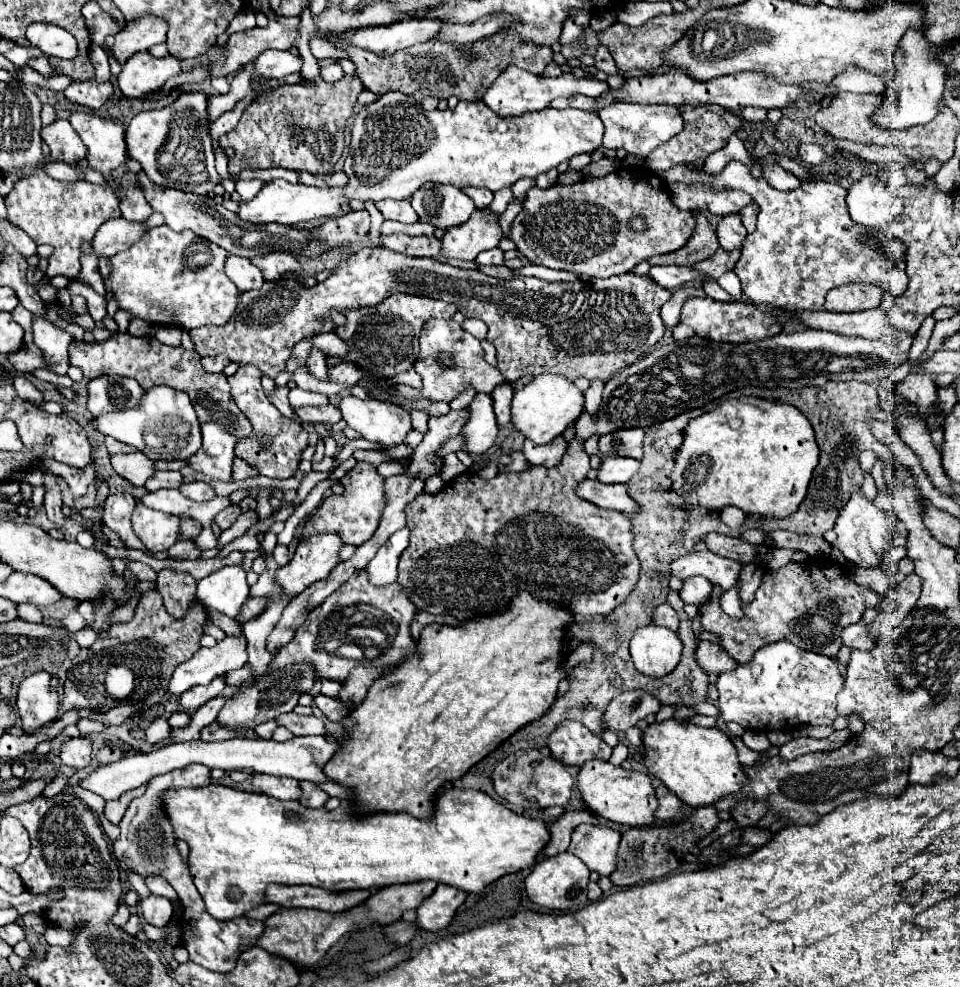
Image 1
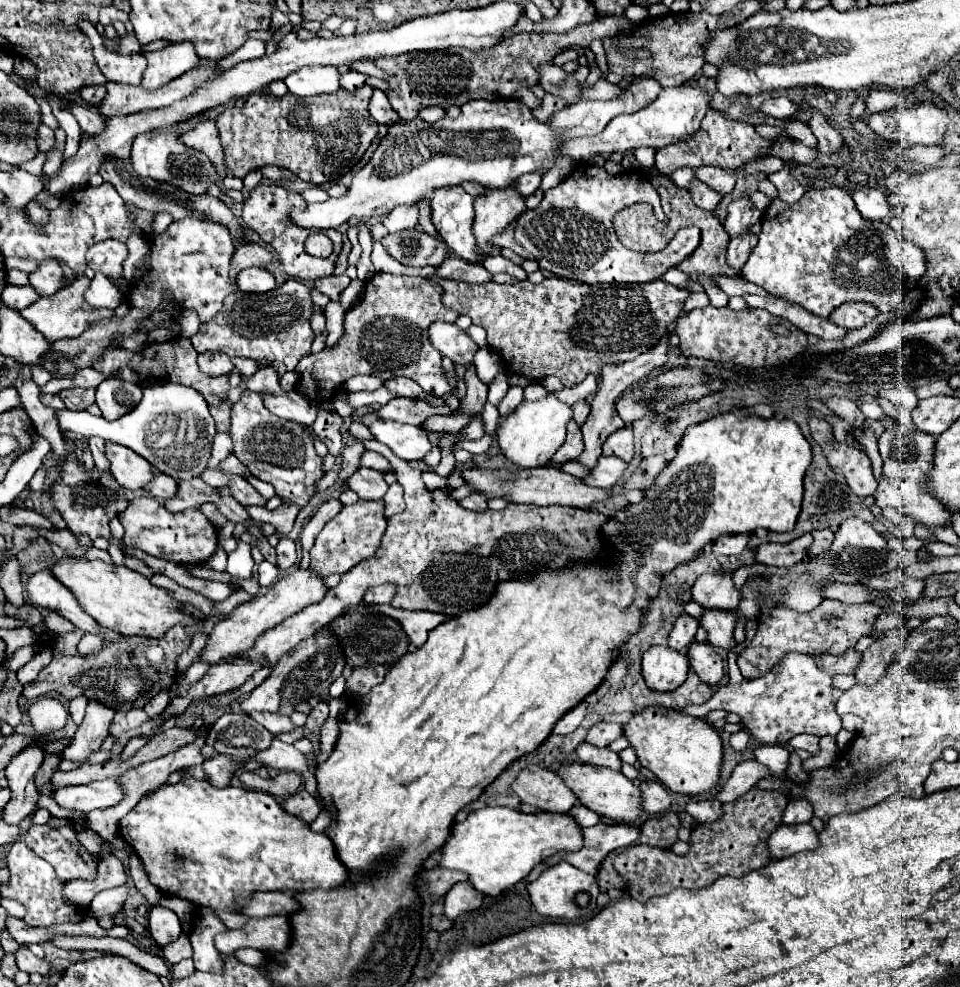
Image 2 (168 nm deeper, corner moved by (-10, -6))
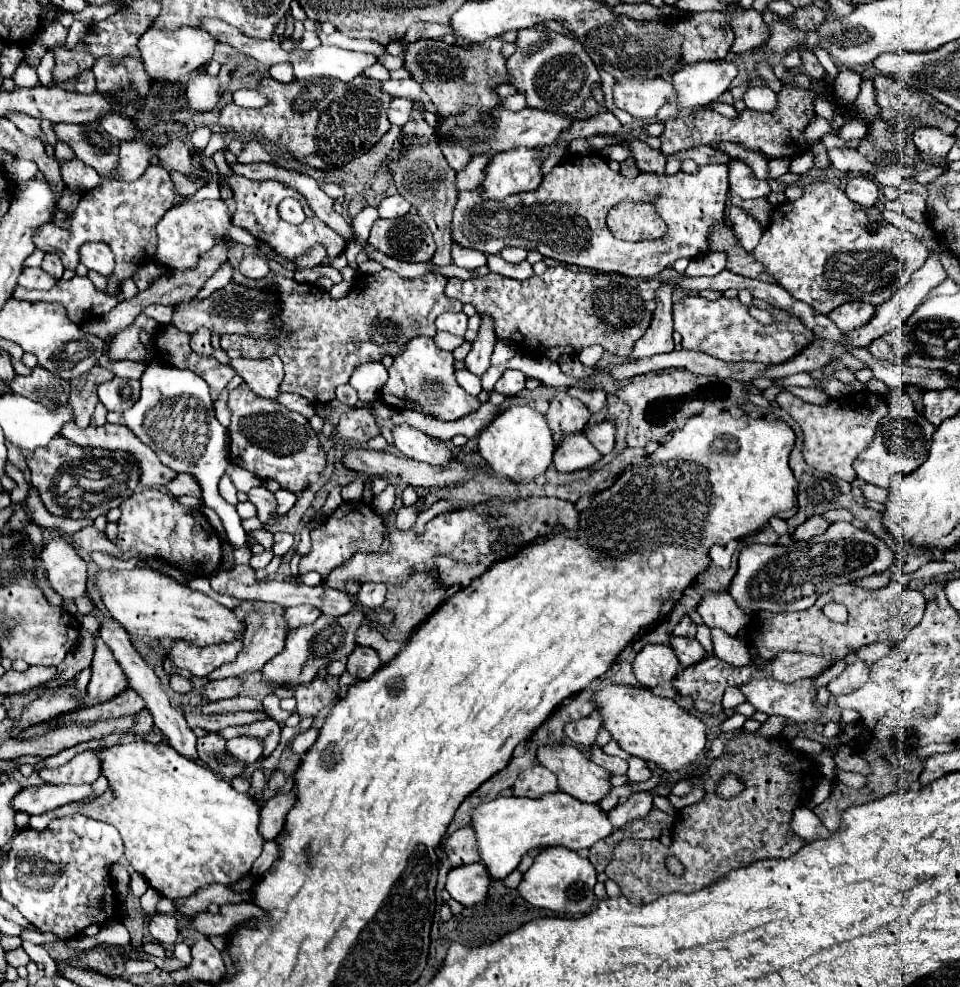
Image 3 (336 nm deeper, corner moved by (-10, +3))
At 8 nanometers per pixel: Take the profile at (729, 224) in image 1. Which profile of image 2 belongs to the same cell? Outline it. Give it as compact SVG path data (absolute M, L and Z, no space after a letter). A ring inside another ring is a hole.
M742 197L730 203L724 229L730 237L740 237L748 233L752 225L760 223L760 219L762 219L762 213L748 201L748 197Z

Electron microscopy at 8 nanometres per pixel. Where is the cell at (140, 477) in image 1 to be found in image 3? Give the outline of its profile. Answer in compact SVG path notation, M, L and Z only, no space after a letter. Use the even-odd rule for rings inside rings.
M178 474L172 482L166 484L168 492L172 496L196 496L196 498L202 498L202 488L198 486L198 480L196 478L190 478L190 474Z

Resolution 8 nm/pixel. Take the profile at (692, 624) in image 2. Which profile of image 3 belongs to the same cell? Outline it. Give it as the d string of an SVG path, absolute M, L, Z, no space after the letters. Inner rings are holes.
M684 616L682 620L680 620L680 624L674 628L674 632L672 632L674 636L686 636L686 638L694 638L694 634L696 634L696 624L690 620L690 616Z

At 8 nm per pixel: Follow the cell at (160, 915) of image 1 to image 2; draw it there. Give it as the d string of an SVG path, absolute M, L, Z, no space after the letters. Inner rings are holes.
M152 907L150 909L150 917L148 917L148 923L150 923L150 933L154 937L154 941L164 947L172 941L176 941L182 933L180 929L180 921L176 917L174 911L166 909L166 907Z

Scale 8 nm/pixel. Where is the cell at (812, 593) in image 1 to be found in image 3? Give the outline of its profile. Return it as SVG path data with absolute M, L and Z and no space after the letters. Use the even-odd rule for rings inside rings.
M890 582L880 590L864 590L854 584L834 586L834 590L820 594L816 604L808 610L792 612L792 614L760 612L754 628L750 630L754 664L762 664L774 658L774 654L786 652L786 650L822 656L834 664L836 660L842 660L848 652L858 650L862 646L870 646L874 642L890 642L894 638L894 642L898 644L902 642L902 638L906 638L908 630L918 626L918 622L924 616L924 606L926 606L926 598L922 592L912 590L898 582ZM830 602L838 602L848 608L846 624L836 624L824 616L822 608Z

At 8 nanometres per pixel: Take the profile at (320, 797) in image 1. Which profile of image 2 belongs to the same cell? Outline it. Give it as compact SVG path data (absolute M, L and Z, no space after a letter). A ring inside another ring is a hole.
M298 791L296 795L292 795L286 803L284 803L286 811L290 811L292 815L300 817L300 819L306 819L308 823L312 823L320 811L322 811L322 805L316 797L312 797L308 791Z

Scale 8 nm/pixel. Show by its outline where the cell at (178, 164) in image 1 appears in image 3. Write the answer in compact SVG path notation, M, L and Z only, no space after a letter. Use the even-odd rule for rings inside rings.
M146 140L122 142L120 144L120 162L118 162L118 176L122 182L134 182L142 176L150 158L156 156L158 150L152 148Z

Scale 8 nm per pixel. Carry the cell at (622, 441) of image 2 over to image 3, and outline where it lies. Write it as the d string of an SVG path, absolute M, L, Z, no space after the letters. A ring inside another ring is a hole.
M596 422L584 430L584 436L598 448L600 454L608 454L614 448L614 426L610 422Z

